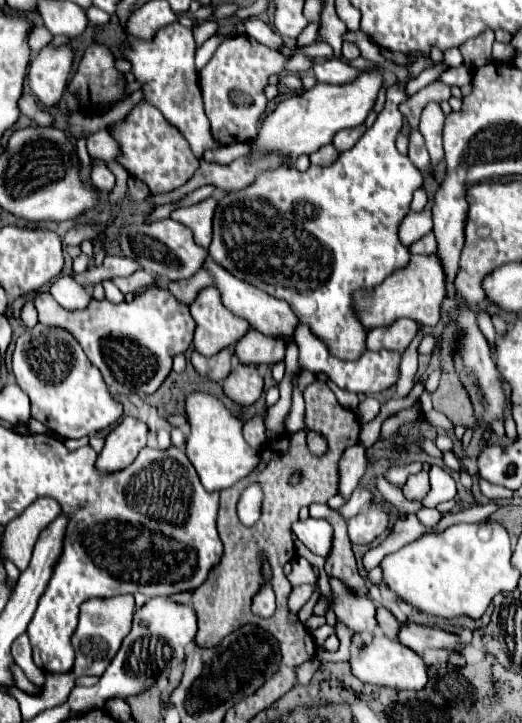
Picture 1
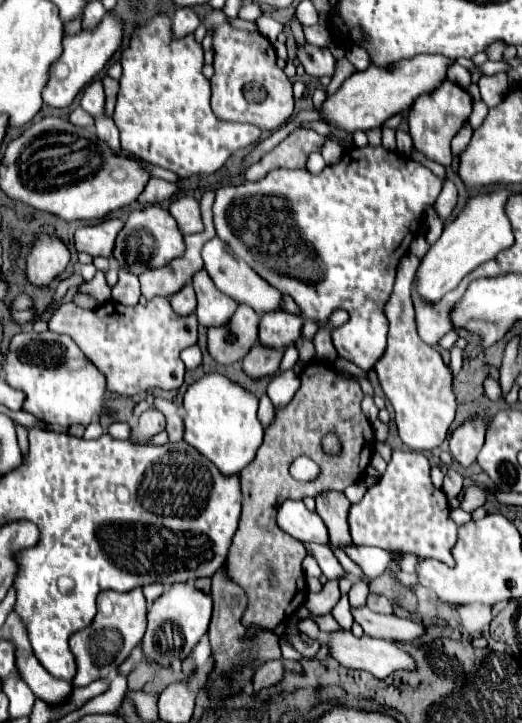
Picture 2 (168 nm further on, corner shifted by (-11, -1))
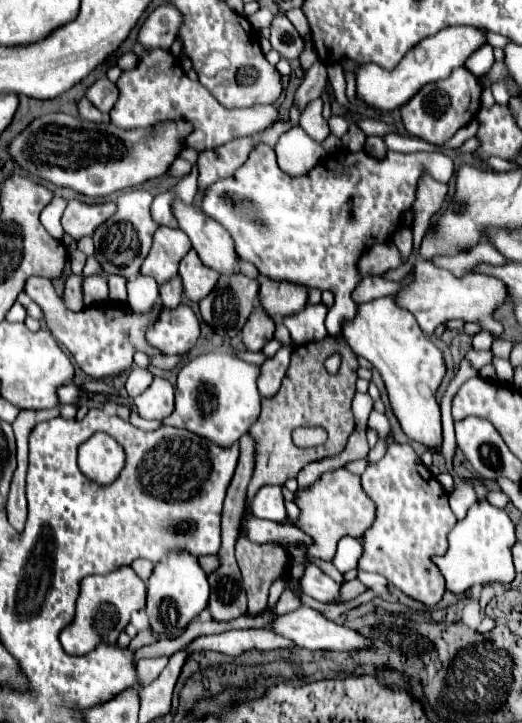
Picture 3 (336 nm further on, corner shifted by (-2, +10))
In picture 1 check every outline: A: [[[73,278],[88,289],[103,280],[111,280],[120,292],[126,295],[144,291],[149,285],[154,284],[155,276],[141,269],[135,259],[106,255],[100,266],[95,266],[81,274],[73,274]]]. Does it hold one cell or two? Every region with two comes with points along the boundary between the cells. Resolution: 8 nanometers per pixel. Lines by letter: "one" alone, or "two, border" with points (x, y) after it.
A: two, border (140, 269), (127, 276), (116, 276), (110, 279)

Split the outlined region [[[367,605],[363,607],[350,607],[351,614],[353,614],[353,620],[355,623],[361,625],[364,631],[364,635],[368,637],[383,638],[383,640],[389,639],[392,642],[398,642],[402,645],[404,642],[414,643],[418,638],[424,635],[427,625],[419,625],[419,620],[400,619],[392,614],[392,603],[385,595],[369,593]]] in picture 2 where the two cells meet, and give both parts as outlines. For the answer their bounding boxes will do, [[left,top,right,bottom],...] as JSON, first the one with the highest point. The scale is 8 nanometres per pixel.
[[366,593,392,614],[350,607,427,645]]

